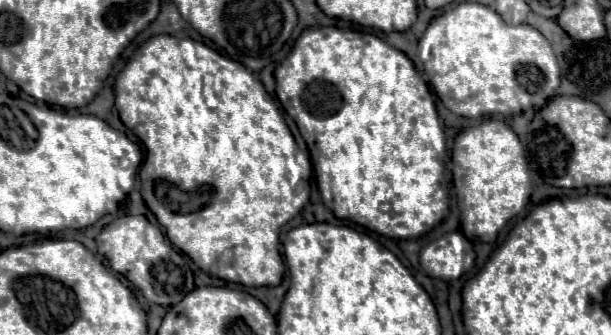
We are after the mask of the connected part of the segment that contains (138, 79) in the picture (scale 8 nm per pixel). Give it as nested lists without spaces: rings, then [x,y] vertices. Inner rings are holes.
[[[158,34],[158,36],[152,36],[146,44],[142,44],[136,50],[134,58],[126,64],[126,68],[116,76],[114,92],[116,92],[116,110],[120,114],[122,124],[134,136],[138,136],[138,140],[146,148],[146,160],[140,168],[142,198],[144,198],[146,206],[154,212],[154,216],[158,218],[158,224],[166,230],[166,236],[170,238],[170,242],[176,248],[180,248],[184,254],[188,254],[192,258],[192,262],[210,276],[216,276],[216,278],[222,278],[222,280],[228,280],[234,284],[244,284],[244,286],[278,286],[284,276],[284,262],[278,252],[278,234],[280,234],[280,228],[290,218],[294,218],[308,202],[308,198],[310,198],[308,178],[310,176],[304,172],[302,166],[298,166],[296,140],[292,142],[292,132],[286,126],[284,116],[278,110],[274,98],[264,90],[262,82],[240,62],[220,56],[218,51],[208,48],[202,42],[196,42],[190,38],[180,40],[180,38],[168,36],[168,34]]]

